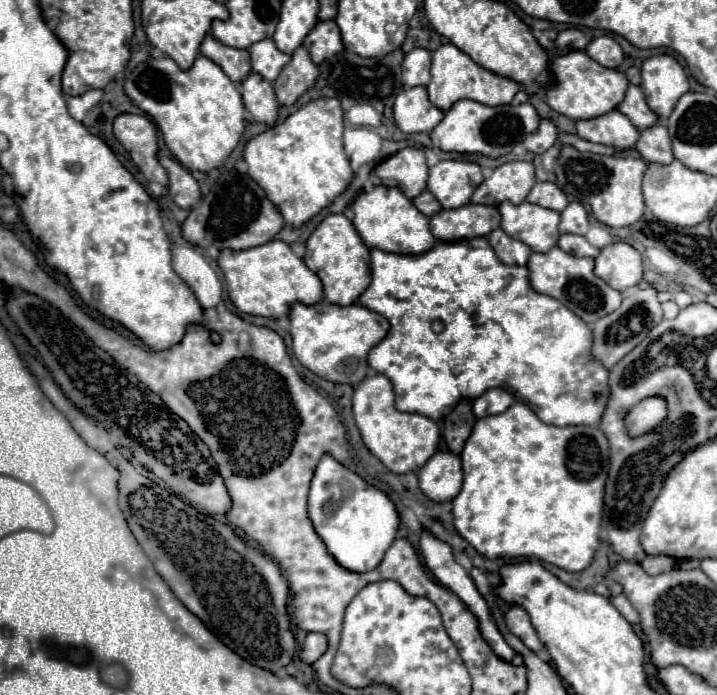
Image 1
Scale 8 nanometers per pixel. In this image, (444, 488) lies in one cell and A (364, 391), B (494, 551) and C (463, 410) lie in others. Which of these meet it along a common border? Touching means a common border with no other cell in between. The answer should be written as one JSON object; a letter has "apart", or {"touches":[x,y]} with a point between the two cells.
{"A":{"touches":[427,460]},"B":{"touches":[462,478]},"C":{"touches":[451,452]}}

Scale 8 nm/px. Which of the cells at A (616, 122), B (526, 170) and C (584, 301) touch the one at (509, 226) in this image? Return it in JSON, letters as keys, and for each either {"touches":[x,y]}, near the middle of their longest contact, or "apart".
{"A":"apart","B":{"touches":[511,202]},"C":{"touches":[546,251]}}

